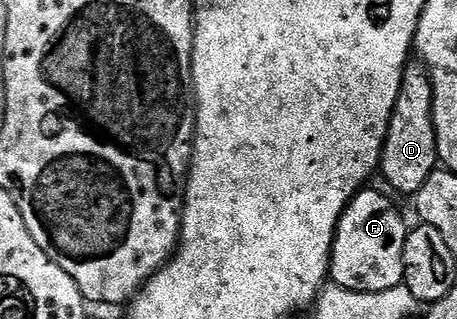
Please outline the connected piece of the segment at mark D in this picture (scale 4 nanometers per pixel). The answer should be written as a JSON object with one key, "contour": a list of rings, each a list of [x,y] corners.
{"contour":[[[412,59],[404,66],[402,87],[398,87],[398,99],[390,115],[379,172],[386,183],[390,183],[393,194],[415,195],[437,169],[439,160],[438,139],[434,131],[434,87],[428,78],[428,70],[419,60]]]}

